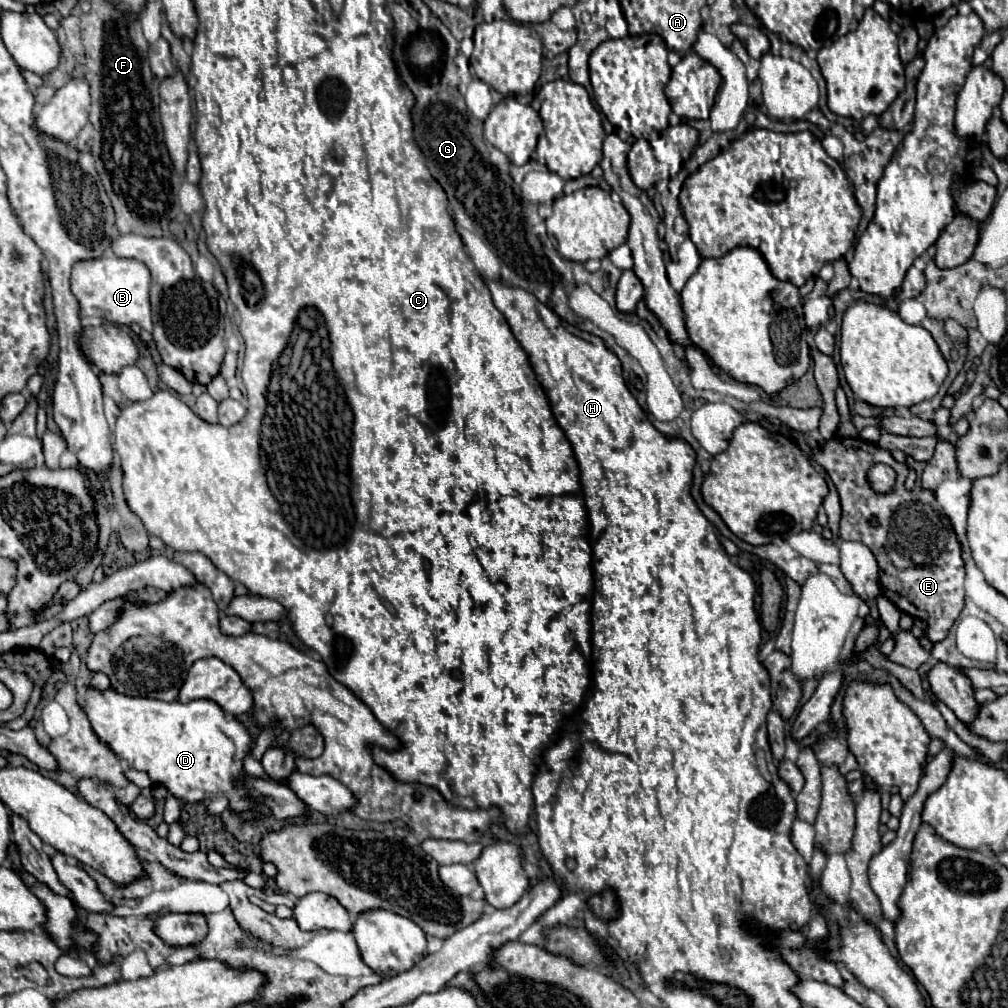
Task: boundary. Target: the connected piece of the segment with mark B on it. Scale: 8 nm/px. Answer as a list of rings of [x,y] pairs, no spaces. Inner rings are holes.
[[[101,256],[93,260],[79,260],[71,274],[71,292],[79,302],[79,316],[99,316],[111,324],[139,324],[151,332],[151,306],[149,306],[151,276],[143,262],[119,256]]]

